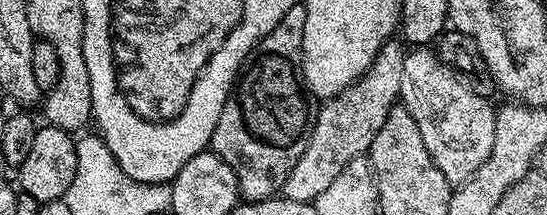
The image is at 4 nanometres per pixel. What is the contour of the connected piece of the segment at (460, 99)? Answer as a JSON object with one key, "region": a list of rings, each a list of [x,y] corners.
{"region":[[[414,46],[406,52],[404,58],[404,75],[400,78],[400,104],[401,107],[412,114],[416,126],[420,130],[420,138],[424,138],[424,150],[432,154],[432,162],[448,178],[451,186],[457,186],[465,182],[483,162],[492,154],[492,142],[496,130],[495,105],[490,105],[487,97],[474,92],[473,87],[465,79],[459,76],[453,68],[438,57],[437,51],[430,46]]]}

